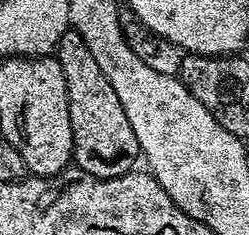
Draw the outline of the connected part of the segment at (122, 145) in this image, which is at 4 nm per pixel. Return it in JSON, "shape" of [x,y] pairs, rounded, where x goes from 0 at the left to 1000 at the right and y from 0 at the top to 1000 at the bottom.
{"shape":[[[261,140],[253,166],[237,166],[221,238],[269,336],[305,715],[386,753],[474,753],[522,732],[566,668],[566,630],[542,591],[542,557],[526,557],[526,523],[510,523],[510,472],[494,472],[494,438],[478,438],[462,370],[446,370],[446,336],[414,319],[382,234],[365,234],[349,183],[313,140]]]}

